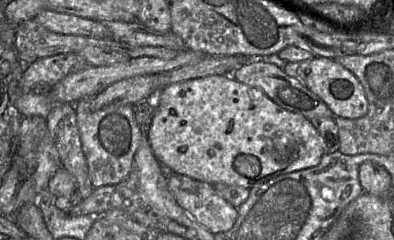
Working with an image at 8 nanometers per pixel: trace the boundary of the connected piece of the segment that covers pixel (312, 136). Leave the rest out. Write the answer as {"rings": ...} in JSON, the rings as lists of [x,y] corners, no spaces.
{"rings":[[[211,75],[171,84],[161,89],[154,98],[155,112],[146,127],[146,136],[154,155],[167,170],[189,176],[209,184],[225,183],[251,189],[277,176],[317,166],[325,152],[324,142],[310,120],[301,114],[290,112],[273,102],[262,90],[237,81],[233,76]]]}

